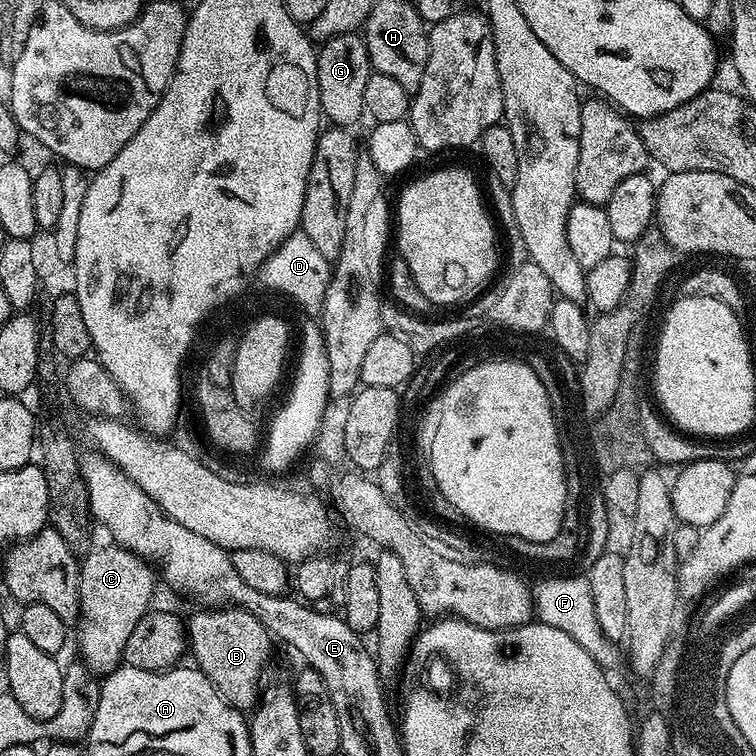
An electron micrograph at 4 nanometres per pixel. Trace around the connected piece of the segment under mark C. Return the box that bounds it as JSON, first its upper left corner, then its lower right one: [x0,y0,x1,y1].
[74,542,158,674]

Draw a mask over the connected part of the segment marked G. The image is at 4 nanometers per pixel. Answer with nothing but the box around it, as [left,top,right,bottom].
[316,32,373,129]

